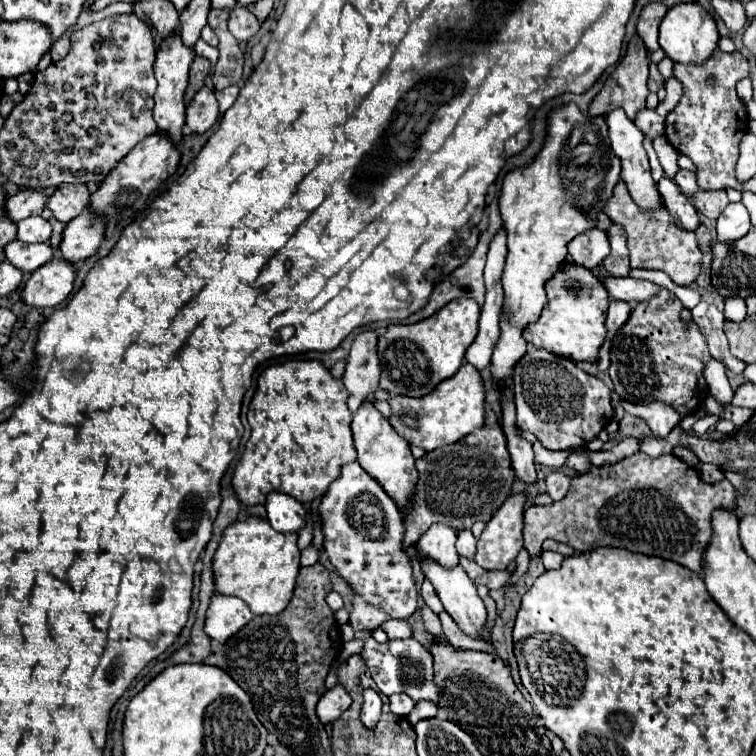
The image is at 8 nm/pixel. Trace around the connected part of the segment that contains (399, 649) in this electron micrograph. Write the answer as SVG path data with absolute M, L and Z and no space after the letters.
M365 638L363 650L359 654L365 660L365 664L377 684L377 690L381 694L385 694L385 696L407 694L415 702L419 702L419 700L429 700L433 704L439 702L439 688L433 680L433 658L425 650L425 646L419 644L415 638L389 640L385 644L379 644L375 638Z

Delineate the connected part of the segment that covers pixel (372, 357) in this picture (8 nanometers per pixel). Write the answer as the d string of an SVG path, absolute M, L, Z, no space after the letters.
M361 332L349 350L345 364L343 384L349 392L351 412L357 412L361 402L365 402L379 388L379 358L377 358L377 334Z

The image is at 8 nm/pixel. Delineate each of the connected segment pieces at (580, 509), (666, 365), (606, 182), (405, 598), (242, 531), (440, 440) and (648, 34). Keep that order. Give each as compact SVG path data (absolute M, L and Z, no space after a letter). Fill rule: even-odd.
M637 452L629 458L623 458L617 464L593 466L587 474L581 474L581 476L575 474L571 480L571 488L561 502L553 502L551 506L529 506L523 518L525 548L533 556L541 550L541 544L547 538L555 538L559 542L571 544L575 552L587 552L597 546L625 548L631 552L673 560L701 574L703 552L711 540L711 512L715 508L725 508L731 512L737 510L735 492L729 480L707 484L699 478L699 474L693 468L689 468L683 460L679 460L673 454L649 458L647 454Z
M659 290L655 298L639 302L637 308L631 312L631 318L627 324L617 332L617 336L611 340L611 366L609 366L609 376L613 380L615 392L633 404L645 404L647 400L659 398L671 408L675 408L681 416L687 414L687 408L695 412L703 400L709 394L707 382L703 378L703 364L711 360L707 356L707 344L703 344L703 334L695 324L689 324L689 328L683 328L683 322L679 318L681 312L681 302L667 290Z
M569 104L563 114L549 116L549 134L539 156L527 168L505 176L499 196L507 234L507 258L501 274L505 298L499 322L501 334L491 356L491 380L499 390L509 386L507 380L513 376L515 364L527 352L523 330L537 322L547 304L545 284L565 264L567 244L597 226L597 214L613 196L619 172L621 164L609 146L605 118L589 118L575 104ZM589 124L595 128L589 128Z
M351 462L343 466L341 476L329 486L329 490L323 494L321 504L317 508L321 520L323 520L323 550L329 556L331 564L339 572L341 578L345 578L353 590L351 598L351 612L349 612L349 624L355 632L365 630L367 626L381 626L385 620L409 618L417 610L417 588L413 580L413 564L403 548L403 518L395 506L395 502L379 488L379 484L357 464Z
M247 518L245 522L231 524L219 542L213 556L215 592L241 598L255 616L275 616L283 612L293 596L295 578L299 572L297 536L281 534L261 518Z
M463 364L455 376L443 380L437 384L435 390L421 398L411 398L411 396L391 396L389 406L391 406L391 426L399 436L403 436L409 444L421 446L425 452L437 450L441 446L453 444L461 440L463 436L471 434L475 428L483 428L485 420L485 388L479 372L471 368L471 364Z
M647 4L639 16L637 22L637 34L641 36L645 50L651 54L655 50L659 50L659 42L657 42L657 32L659 32L659 24L665 16L667 8L663 4Z

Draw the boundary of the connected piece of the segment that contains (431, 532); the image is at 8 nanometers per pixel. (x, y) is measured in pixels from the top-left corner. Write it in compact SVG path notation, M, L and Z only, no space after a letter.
M433 524L417 542L417 548L427 558L437 560L443 566L455 566L457 550L455 550L457 530L445 524Z

